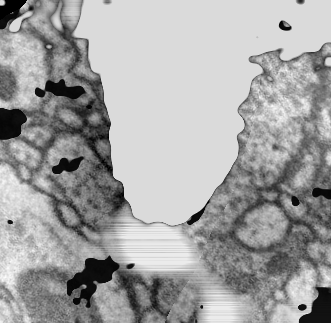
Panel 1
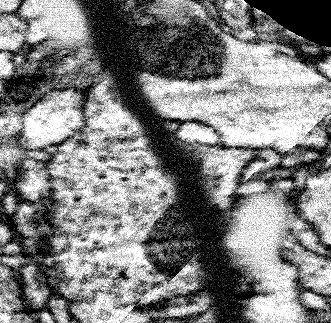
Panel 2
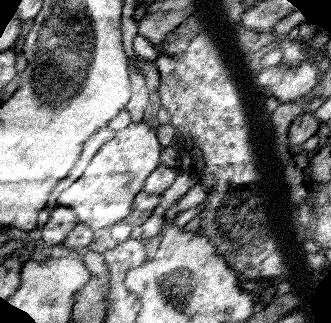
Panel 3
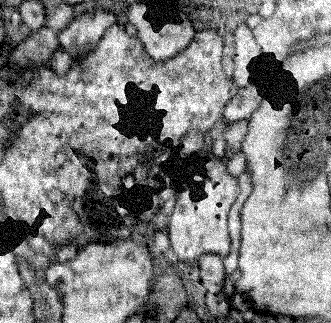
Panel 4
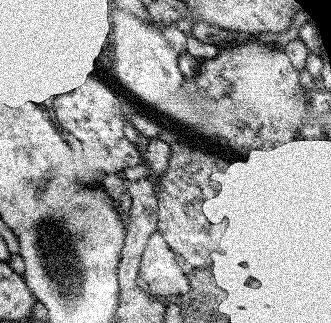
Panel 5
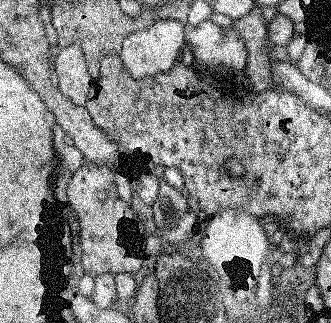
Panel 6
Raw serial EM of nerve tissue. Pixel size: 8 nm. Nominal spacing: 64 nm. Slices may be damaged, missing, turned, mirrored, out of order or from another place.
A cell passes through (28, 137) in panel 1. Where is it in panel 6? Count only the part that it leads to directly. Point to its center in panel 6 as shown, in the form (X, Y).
(125, 288)

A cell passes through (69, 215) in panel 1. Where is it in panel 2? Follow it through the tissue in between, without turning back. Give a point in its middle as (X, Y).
(192, 131)

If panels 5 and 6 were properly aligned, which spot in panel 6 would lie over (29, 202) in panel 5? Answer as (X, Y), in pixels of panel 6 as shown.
(15, 210)

